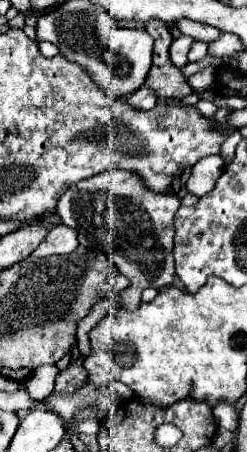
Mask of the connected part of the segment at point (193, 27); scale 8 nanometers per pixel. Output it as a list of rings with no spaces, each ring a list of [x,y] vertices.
[[[189,19],[177,21],[177,29],[179,29],[183,35],[189,35],[189,37],[193,37],[195,41],[205,41],[205,43],[211,43],[211,41],[215,41],[215,37],[221,35],[219,29],[215,29],[215,27],[211,27],[211,25],[203,25],[203,23],[189,21]]]

